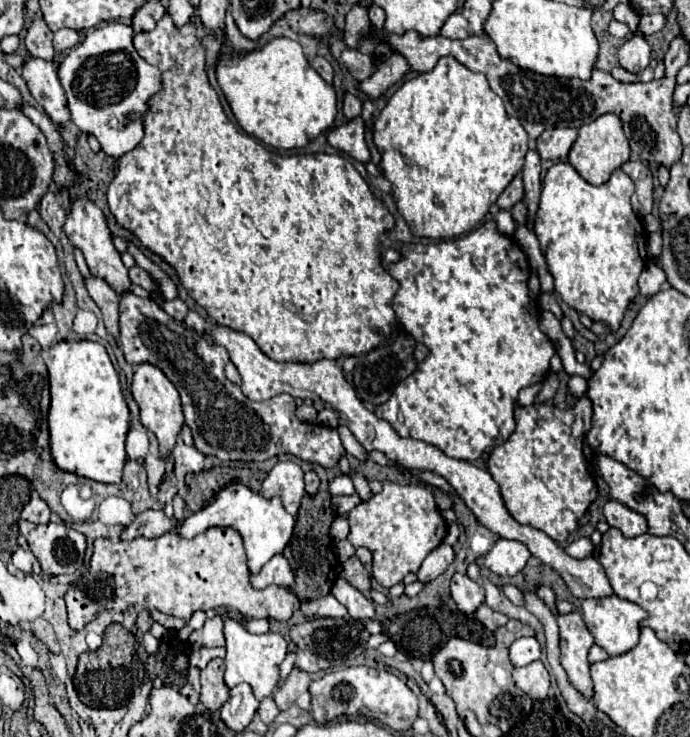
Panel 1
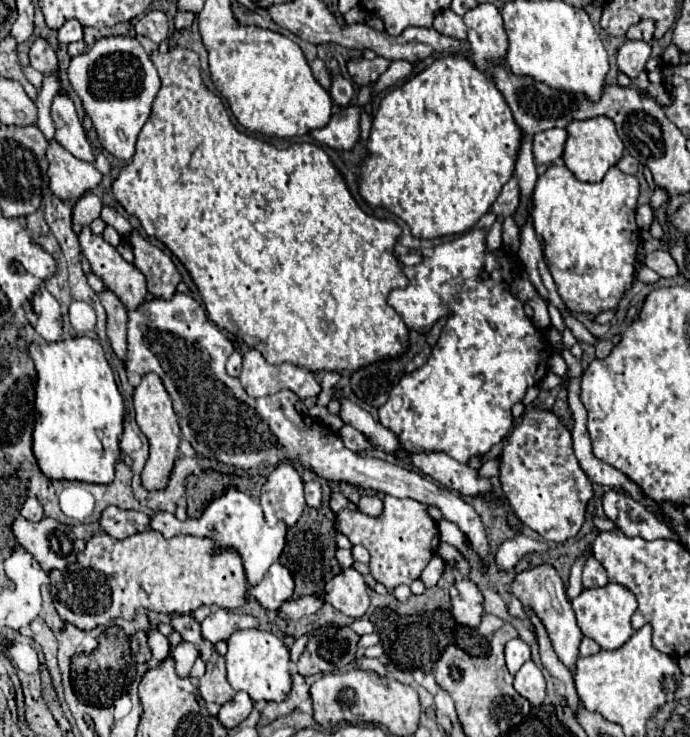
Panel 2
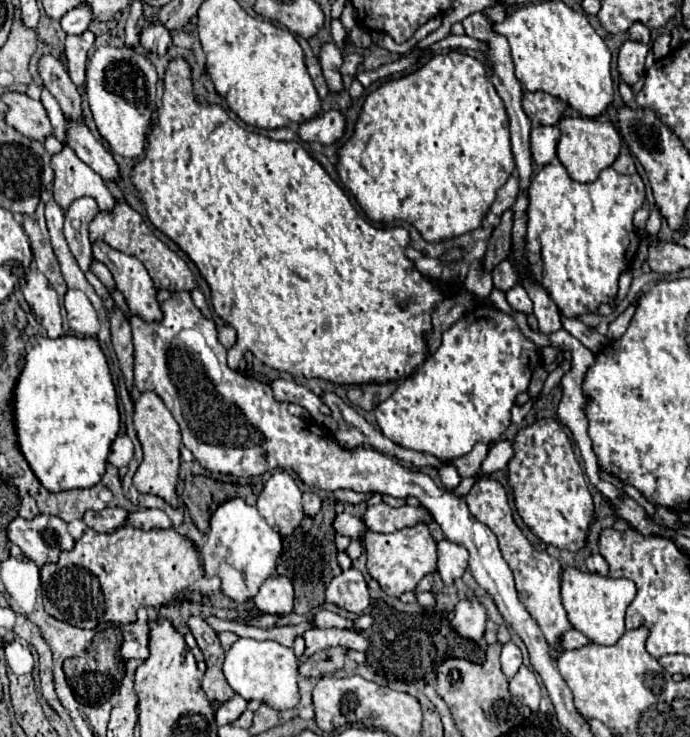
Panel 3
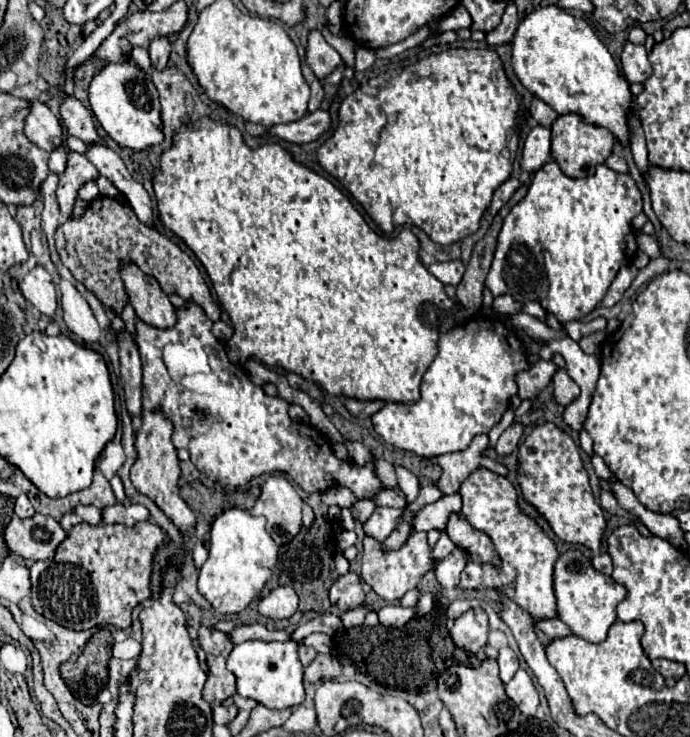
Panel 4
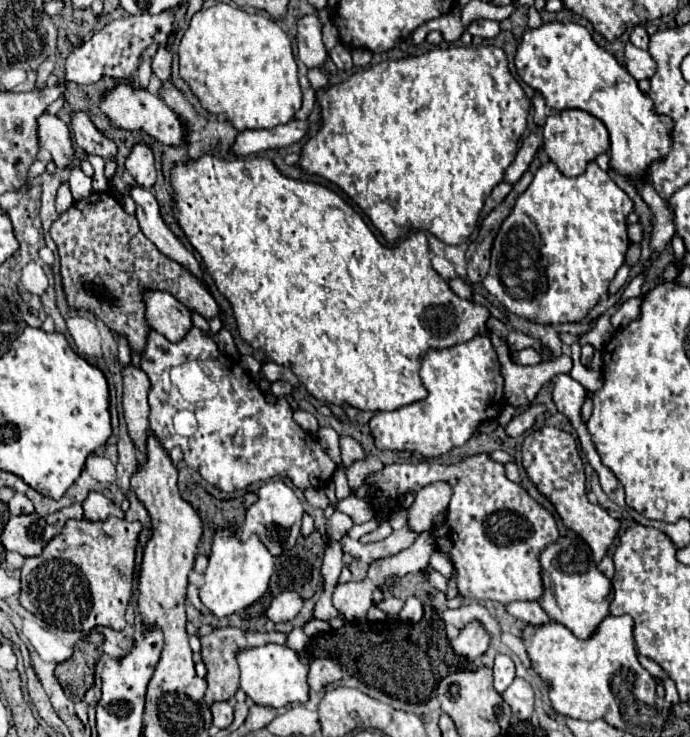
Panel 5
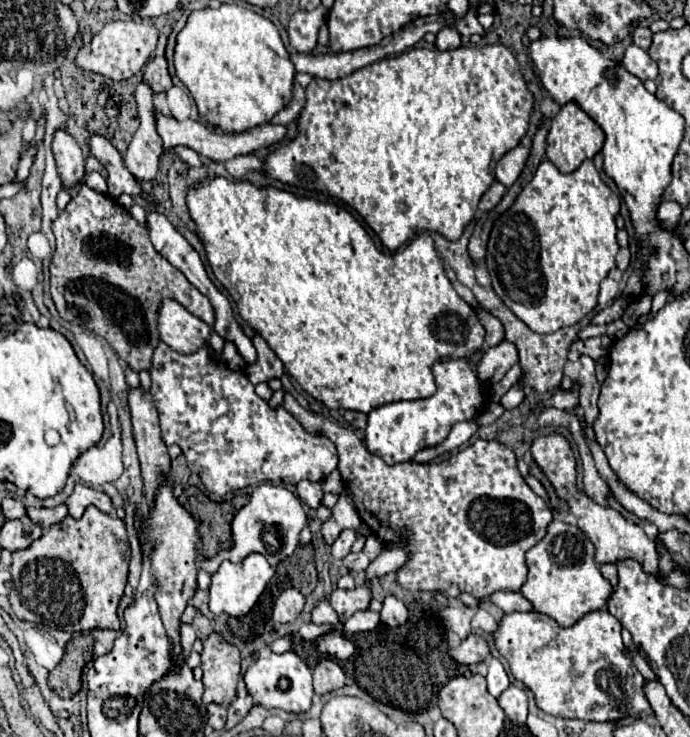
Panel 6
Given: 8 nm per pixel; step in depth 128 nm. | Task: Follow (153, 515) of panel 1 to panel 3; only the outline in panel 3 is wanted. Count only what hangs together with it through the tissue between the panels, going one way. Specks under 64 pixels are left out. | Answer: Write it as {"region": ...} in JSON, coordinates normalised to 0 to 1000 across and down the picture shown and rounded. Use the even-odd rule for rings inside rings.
{"region":[[[157,687],[148,695],[136,695],[136,692],[122,695],[119,708],[139,722],[162,722],[180,711],[180,700],[186,700],[186,695],[180,689],[159,689]]]}

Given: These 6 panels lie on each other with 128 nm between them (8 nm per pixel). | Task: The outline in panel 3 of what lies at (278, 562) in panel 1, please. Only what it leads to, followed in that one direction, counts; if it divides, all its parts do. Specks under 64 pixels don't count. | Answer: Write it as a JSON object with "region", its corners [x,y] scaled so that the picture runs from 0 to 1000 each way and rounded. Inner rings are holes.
{"region":[[[391,782],[368,809],[368,820],[383,833],[420,833],[426,820],[423,790],[414,782]]]}

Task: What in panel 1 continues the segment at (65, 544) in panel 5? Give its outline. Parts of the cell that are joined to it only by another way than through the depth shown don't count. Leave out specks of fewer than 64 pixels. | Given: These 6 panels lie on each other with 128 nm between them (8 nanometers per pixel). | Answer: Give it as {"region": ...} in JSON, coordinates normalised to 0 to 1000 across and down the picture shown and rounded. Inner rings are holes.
{"region":[[[304,716],[275,733],[255,727],[252,722],[241,722],[229,730],[197,730],[188,735],[180,733],[157,733],[142,730],[136,733],[136,749],[130,757],[128,771],[116,790],[101,792],[99,803],[93,806],[96,828],[99,828],[99,847],[107,855],[122,855],[128,844],[133,844],[151,828],[183,830],[188,822],[203,822],[214,828],[232,828],[238,833],[275,841],[284,828],[304,830],[307,825],[336,825],[345,828],[351,836],[359,839],[397,839],[397,841],[420,841],[420,836],[435,825],[435,814],[417,798],[388,795],[383,801],[368,801],[362,795],[362,776],[357,768],[357,757],[351,752],[351,730],[336,716]]]}

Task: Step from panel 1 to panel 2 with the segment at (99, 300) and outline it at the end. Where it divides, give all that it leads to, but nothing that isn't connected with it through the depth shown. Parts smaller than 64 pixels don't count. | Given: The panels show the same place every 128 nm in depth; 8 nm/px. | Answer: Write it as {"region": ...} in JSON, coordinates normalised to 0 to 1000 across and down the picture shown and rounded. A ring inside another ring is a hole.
{"region":[[[159,393],[145,396],[142,404],[145,404],[145,410],[148,410],[148,415],[154,418],[154,426],[157,426],[157,459],[159,459],[162,475],[180,491],[183,488],[183,437],[186,437],[186,421],[174,410],[174,404],[165,396],[159,396]]]}

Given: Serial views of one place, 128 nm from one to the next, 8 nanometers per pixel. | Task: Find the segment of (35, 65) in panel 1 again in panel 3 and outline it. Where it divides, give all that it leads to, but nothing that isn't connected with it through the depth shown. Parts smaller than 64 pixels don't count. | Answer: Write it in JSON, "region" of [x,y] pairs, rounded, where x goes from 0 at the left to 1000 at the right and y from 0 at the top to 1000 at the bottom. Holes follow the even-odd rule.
{"region":[[[96,166],[96,179],[99,179],[96,198],[101,198],[122,223],[142,233],[154,247],[174,244],[174,231],[165,212],[151,201],[151,195],[145,195],[133,185],[122,166]]]}

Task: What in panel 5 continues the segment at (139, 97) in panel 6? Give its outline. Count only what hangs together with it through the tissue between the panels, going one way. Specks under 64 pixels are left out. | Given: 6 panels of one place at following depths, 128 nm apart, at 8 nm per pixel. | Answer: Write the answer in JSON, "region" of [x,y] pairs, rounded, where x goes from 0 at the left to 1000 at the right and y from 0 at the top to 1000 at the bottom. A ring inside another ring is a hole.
{"region":[[[214,65],[214,71],[209,71],[209,76],[206,76],[206,87],[200,92],[200,117],[203,119],[214,119],[214,111],[217,111],[217,103],[220,103],[217,81],[220,81],[223,73],[226,73],[226,68],[223,65]],[[209,193],[194,195],[180,225],[206,255],[217,255],[226,247],[226,212],[220,198]]]}

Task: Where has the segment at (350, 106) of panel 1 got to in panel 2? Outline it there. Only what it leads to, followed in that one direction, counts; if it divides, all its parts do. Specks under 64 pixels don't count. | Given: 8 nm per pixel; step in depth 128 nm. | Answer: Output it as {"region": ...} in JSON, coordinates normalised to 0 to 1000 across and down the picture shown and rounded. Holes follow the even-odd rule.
{"region":[[[493,100],[481,103],[481,119],[478,119],[478,130],[484,133],[484,138],[490,138],[493,144],[501,144],[510,130],[513,130],[513,119],[510,111]]]}

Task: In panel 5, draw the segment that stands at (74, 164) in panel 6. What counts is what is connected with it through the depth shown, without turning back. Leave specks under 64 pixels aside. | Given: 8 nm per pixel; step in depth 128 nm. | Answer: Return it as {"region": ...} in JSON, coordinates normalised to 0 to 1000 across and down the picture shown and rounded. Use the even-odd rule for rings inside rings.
{"region":[[[61,155],[55,163],[55,187],[58,195],[72,204],[75,217],[84,228],[99,228],[107,217],[107,195],[99,171],[72,155]]]}

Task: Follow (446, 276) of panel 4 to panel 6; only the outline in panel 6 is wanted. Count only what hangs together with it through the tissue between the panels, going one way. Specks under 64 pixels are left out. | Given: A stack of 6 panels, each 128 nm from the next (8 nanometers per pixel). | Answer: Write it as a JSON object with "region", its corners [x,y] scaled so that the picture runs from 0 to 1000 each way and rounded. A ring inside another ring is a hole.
{"region":[[[696,418],[693,431],[696,431],[696,437],[704,445],[704,469],[725,467],[730,461],[730,445],[728,445],[725,434],[719,434],[716,429],[707,429],[707,423],[701,418]],[[751,518],[751,521],[745,521],[745,524],[728,537],[725,548],[728,548],[730,554],[748,554],[757,543],[759,543],[759,529],[757,529],[757,518]]]}

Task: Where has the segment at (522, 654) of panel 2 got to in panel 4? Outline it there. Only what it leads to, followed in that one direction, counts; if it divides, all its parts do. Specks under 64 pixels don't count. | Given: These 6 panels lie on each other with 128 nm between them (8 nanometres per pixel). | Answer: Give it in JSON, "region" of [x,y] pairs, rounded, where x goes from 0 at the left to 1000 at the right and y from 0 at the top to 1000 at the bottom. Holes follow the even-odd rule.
{"region":[[[730,877],[725,882],[722,904],[725,904],[725,923],[730,928],[736,928],[742,923],[742,917],[748,915],[748,909],[751,909],[751,893],[748,893],[748,887],[736,877]]]}

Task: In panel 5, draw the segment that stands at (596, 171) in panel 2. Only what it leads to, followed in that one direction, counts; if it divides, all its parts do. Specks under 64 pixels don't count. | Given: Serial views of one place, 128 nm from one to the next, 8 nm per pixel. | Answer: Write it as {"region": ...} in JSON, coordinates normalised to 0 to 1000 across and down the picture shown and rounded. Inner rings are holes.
{"region":[[[814,149],[791,163],[786,201],[794,209],[794,214],[806,220],[809,231],[817,239],[841,239],[855,217],[861,217],[872,206],[881,206],[884,185],[878,171],[858,155],[846,149]]]}

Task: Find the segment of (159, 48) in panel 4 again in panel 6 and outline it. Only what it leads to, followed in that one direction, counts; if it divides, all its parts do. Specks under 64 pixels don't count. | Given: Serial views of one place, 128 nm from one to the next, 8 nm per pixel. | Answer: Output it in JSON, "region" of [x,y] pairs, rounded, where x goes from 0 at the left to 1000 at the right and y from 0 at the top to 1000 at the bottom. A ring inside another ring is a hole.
{"region":[[[226,76],[214,84],[209,103],[206,103],[206,111],[220,119],[220,128],[241,125],[249,117],[246,100],[243,100],[243,87],[241,87],[238,76]]]}

